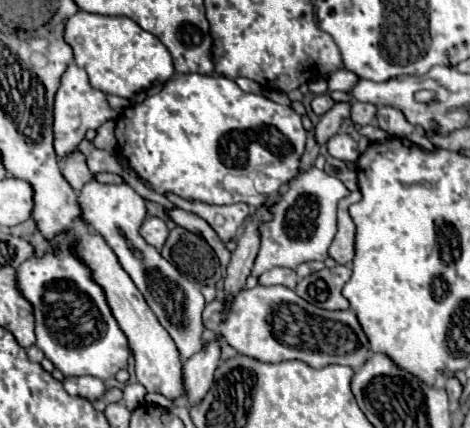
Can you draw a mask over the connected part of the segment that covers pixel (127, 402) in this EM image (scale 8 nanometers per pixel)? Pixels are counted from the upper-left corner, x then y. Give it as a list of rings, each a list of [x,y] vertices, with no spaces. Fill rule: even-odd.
[[[126,384],[124,390],[122,390],[122,394],[124,394],[124,406],[128,410],[134,410],[136,406],[142,406],[144,404],[146,390],[144,390],[142,384]]]

